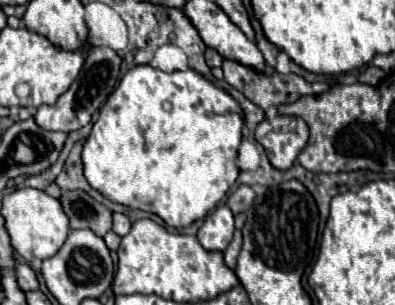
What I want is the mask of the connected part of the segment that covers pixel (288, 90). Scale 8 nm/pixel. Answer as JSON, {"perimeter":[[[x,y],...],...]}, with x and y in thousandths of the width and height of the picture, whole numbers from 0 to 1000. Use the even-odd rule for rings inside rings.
{"perimeter":[[[565,197],[565,236],[575,275],[600,289],[610,308],[620,308],[635,334],[646,334],[666,361],[676,361],[691,341],[696,348],[732,341],[747,334],[757,315],[813,308],[838,289],[838,269],[787,275],[752,243],[727,243],[727,249],[706,249],[696,236],[651,243],[590,197]]]}

